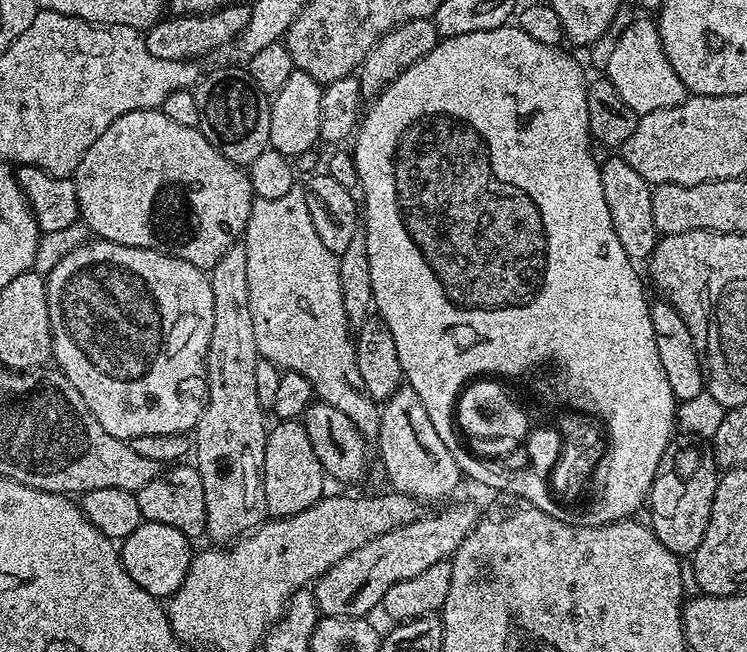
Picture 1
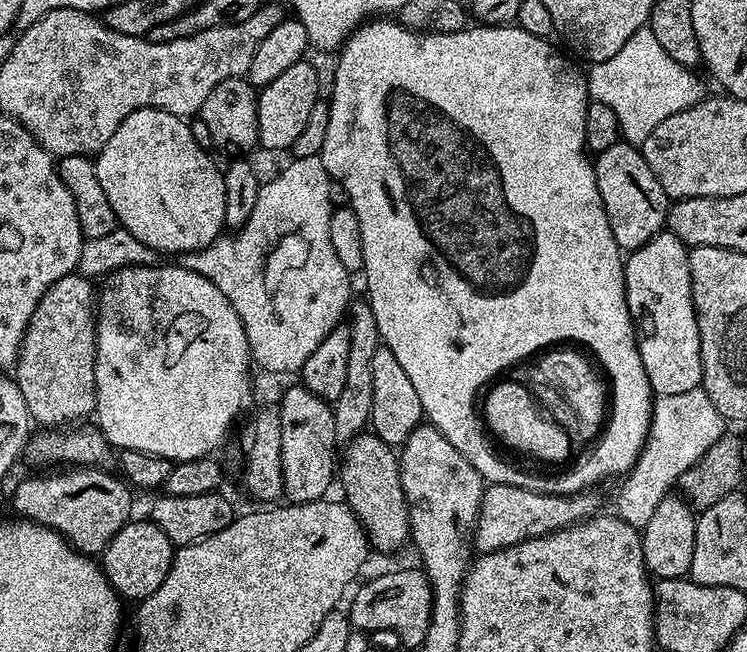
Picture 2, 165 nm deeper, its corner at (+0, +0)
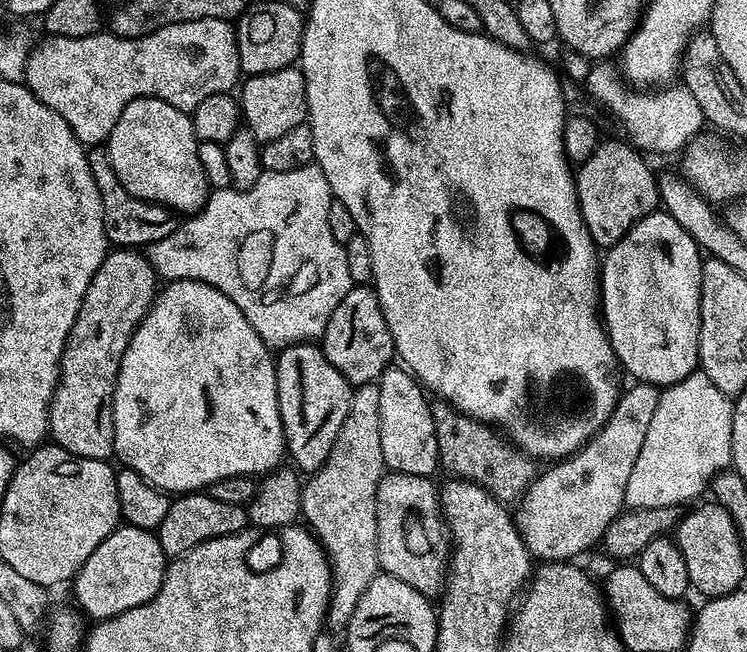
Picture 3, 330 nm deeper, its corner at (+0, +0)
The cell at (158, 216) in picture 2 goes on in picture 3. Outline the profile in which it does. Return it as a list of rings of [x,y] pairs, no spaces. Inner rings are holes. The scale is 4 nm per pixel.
[[[153,96],[130,102],[106,141],[110,166],[114,166],[114,174],[118,174],[124,189],[134,198],[161,204],[176,214],[195,214],[208,200],[210,187],[198,150],[191,115]]]

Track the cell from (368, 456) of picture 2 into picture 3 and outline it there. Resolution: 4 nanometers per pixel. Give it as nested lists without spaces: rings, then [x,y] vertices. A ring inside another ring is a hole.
[[[388,472],[378,482],[378,562],[380,572],[402,578],[422,595],[436,598],[446,587],[450,537],[440,510],[435,479],[401,472]]]

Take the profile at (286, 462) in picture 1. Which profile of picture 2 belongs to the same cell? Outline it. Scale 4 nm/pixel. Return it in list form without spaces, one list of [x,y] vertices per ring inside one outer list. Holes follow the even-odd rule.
[[[297,386],[288,388],[284,397],[278,400],[282,420],[282,478],[284,479],[284,493],[291,503],[305,504],[311,500],[318,500],[329,495],[328,487],[334,484],[334,477],[338,472],[338,441],[334,430],[333,405],[327,400],[318,398],[308,388]]]

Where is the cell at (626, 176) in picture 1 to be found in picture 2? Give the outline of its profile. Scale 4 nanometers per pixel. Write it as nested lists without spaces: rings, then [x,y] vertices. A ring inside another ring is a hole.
[[[618,142],[610,150],[602,150],[595,157],[594,167],[598,194],[602,194],[602,206],[606,210],[606,222],[610,222],[610,234],[625,253],[646,246],[650,238],[665,231],[670,201],[662,182],[654,178],[654,170],[646,162],[643,151],[637,145]]]

